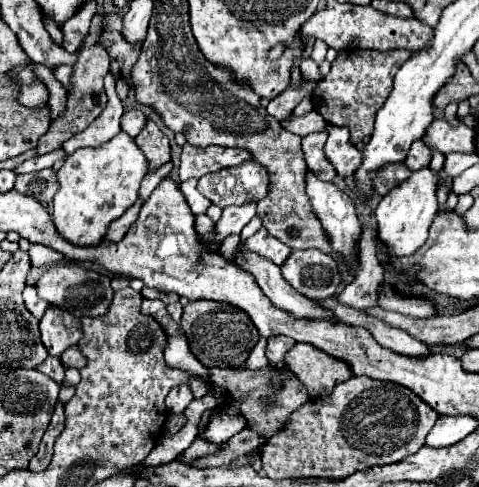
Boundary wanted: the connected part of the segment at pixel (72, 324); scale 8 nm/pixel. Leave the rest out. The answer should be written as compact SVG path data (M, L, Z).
M48 307L48 311L40 319L40 335L48 353L60 357L68 347L76 345L82 337L80 321L68 311Z

